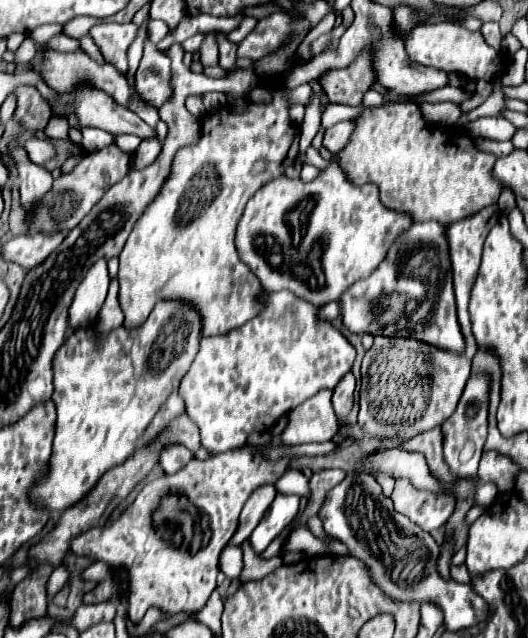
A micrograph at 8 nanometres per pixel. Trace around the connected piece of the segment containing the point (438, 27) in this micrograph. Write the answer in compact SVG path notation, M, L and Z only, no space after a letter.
M441 22L441 24L425 24L425 26L415 26L409 30L405 42L407 54L423 64L423 66L433 66L439 70L453 70L459 72L467 78L477 78L477 80L491 80L503 70L503 60L497 60L497 50L491 48L481 32L469 32L457 24L451 22Z

